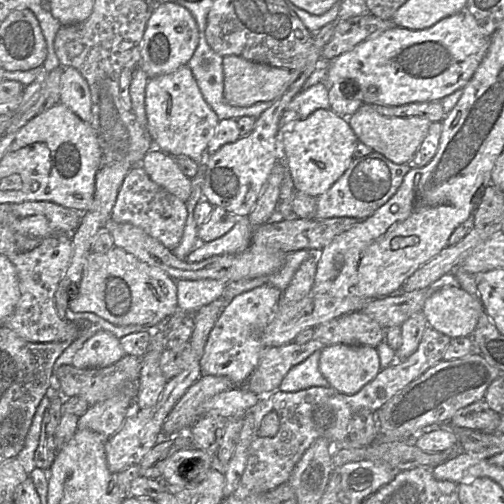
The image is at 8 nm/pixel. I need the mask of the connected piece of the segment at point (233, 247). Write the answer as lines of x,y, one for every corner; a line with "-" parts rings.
247,216
237,217
234,227
227,234
211,242
200,243
185,261
198,263
213,256
242,252
251,245
251,237
255,229

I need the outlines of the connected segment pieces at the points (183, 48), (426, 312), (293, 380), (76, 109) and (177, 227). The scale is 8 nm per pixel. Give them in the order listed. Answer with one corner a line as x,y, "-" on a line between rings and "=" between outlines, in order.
175,2
151,3
140,48
140,67
149,78
171,73
187,65
199,43
199,29
192,13
=
444,283
441,287
435,289
425,301
422,314
428,326
454,339
466,336
471,337
484,311
483,304
478,295
467,293
455,283
=
320,351
311,354
300,364
292,367
283,378
278,390
297,392
311,387
330,387
319,370
=
64,67
60,80
59,102
67,106
81,120
91,121
91,93
82,74
73,67
=
141,164
133,166
119,189
110,219
129,223
143,229
148,235
173,251
180,243
187,219
186,203
153,182

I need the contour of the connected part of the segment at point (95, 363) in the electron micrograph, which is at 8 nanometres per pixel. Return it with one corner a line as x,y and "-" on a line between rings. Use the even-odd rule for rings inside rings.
100,331
75,353
72,365
76,368
104,368
125,355
118,338
109,332

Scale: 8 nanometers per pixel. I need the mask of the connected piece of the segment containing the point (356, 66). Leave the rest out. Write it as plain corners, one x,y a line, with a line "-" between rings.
466,10
441,19
433,26
410,30
394,26
356,45
328,62
325,83
354,81
362,92
362,102
371,105
400,106
415,102
441,101
469,82
485,57
490,37
481,33
481,26

